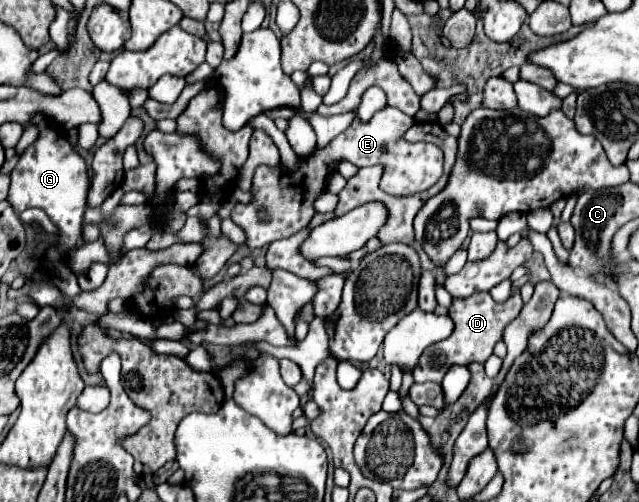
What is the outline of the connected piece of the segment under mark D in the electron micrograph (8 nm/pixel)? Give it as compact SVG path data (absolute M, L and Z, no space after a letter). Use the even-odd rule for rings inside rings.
M520 289L514 291L514 295L506 301L506 303L496 303L490 293L474 293L466 299L454 299L452 307L448 309L448 315L450 319L454 321L454 331L448 339L444 341L438 341L434 345L430 345L418 365L414 367L414 381L416 383L426 383L426 381L432 381L432 383L440 383L444 373L448 371L450 365L458 363L458 365L470 365L470 363L484 363L490 355L492 355L492 349L496 345L496 341L502 339L502 331L504 327L514 321L514 317L518 317L518 313L522 311L522 297L520 297Z

